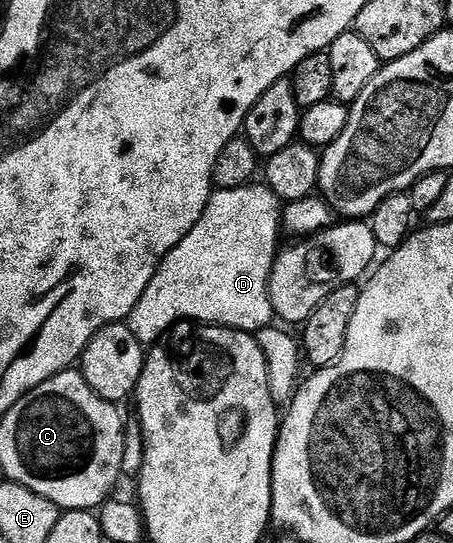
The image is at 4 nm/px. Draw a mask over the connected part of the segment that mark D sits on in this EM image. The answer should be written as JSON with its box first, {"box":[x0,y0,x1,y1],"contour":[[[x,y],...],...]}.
{"box":[127,184,283,348],"contour":[[[250,184],[230,190],[214,189],[195,228],[191,228],[191,232],[187,232],[187,236],[183,236],[176,248],[161,261],[151,284],[147,284],[143,296],[139,296],[139,304],[135,304],[129,313],[127,325],[135,340],[139,340],[146,348],[152,347],[162,341],[161,337],[176,322],[184,318],[196,324],[225,326],[228,330],[246,332],[256,332],[274,325],[275,315],[269,299],[269,277],[273,271],[273,261],[279,253],[277,237],[283,234],[282,209],[281,199],[264,184]]]}

